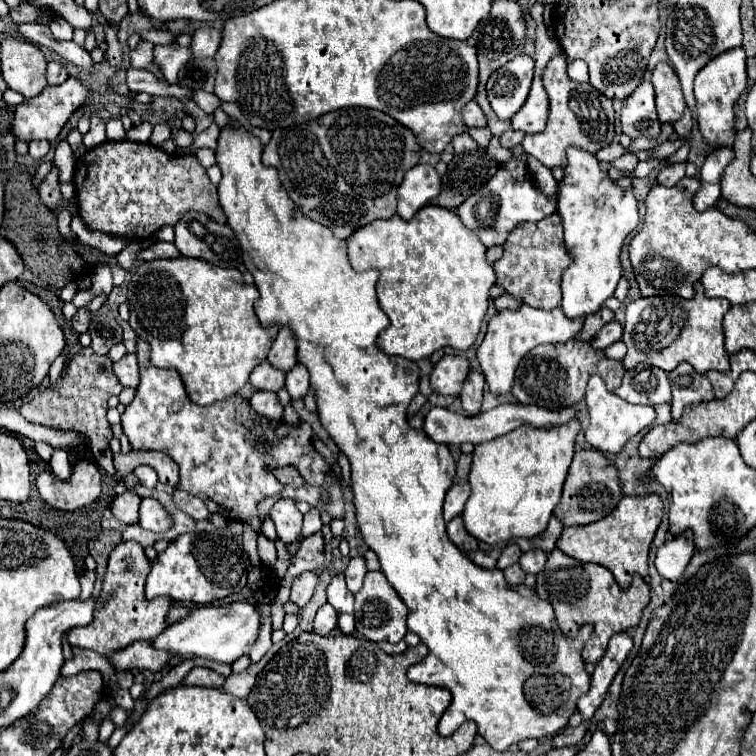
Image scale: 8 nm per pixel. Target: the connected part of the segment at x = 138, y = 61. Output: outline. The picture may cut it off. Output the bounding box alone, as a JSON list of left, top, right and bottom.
[129,41,153,69]

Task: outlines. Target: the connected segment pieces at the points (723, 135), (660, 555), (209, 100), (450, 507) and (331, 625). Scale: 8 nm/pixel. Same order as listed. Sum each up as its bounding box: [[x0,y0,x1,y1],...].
[[693,47,747,147],[655,531,695,581],[193,89,221,113],[445,483,471,521],[315,603,337,635]]

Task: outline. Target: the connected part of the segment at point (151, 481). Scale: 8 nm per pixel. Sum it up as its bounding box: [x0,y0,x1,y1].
[135,465,159,489]

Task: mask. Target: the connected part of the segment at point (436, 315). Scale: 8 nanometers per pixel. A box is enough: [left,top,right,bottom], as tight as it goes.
[349,205,495,361]

